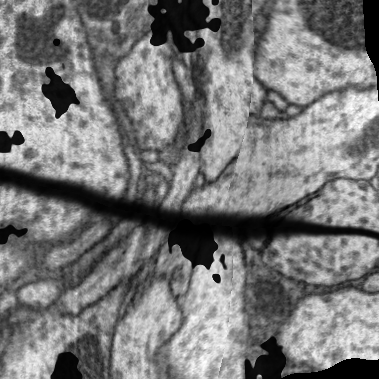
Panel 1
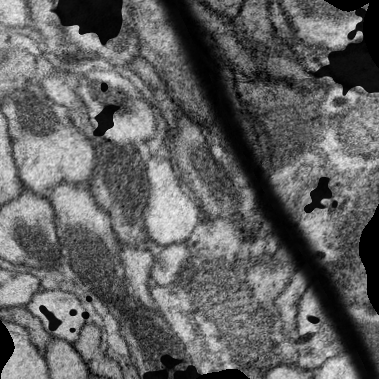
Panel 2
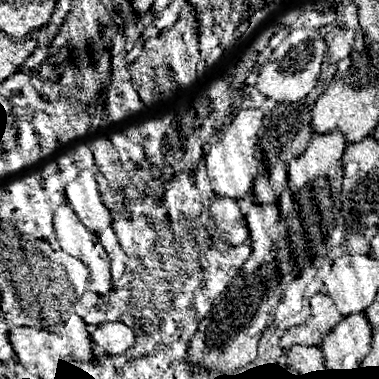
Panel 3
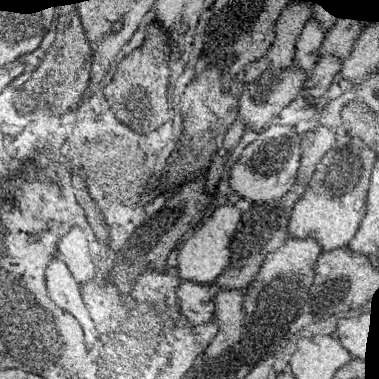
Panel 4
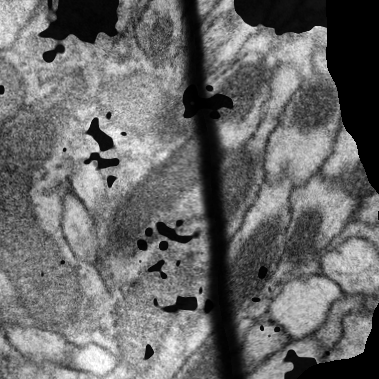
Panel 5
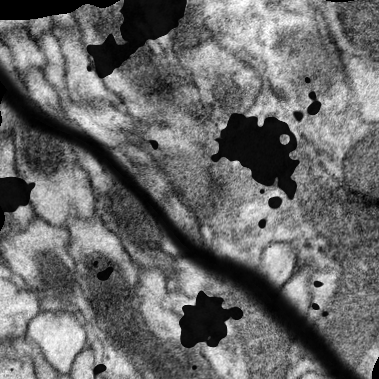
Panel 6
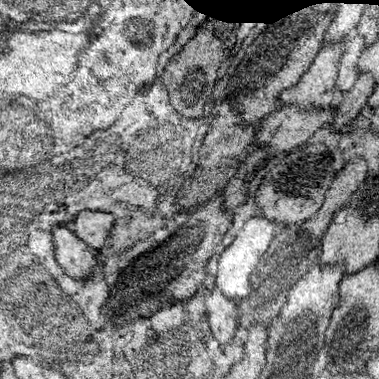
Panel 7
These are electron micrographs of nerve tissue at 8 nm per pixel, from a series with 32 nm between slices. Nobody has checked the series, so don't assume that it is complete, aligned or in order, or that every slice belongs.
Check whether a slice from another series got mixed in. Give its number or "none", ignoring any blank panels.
1

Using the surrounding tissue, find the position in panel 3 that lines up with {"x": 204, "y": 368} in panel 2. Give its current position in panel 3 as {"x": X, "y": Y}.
{"x": 192, "y": 324}

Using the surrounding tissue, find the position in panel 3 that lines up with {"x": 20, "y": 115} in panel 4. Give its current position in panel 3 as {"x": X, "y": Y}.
{"x": 45, "y": 96}

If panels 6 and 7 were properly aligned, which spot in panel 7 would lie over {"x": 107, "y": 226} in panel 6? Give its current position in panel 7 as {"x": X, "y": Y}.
{"x": 307, "y": 269}

